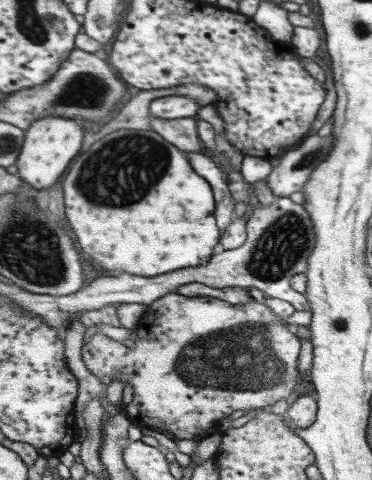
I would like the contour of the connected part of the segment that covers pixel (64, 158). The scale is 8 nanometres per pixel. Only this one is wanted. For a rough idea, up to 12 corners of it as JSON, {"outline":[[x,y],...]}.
{"outline":[[34,120],[16,163],[36,189],[52,187],[79,155],[87,124]]}

